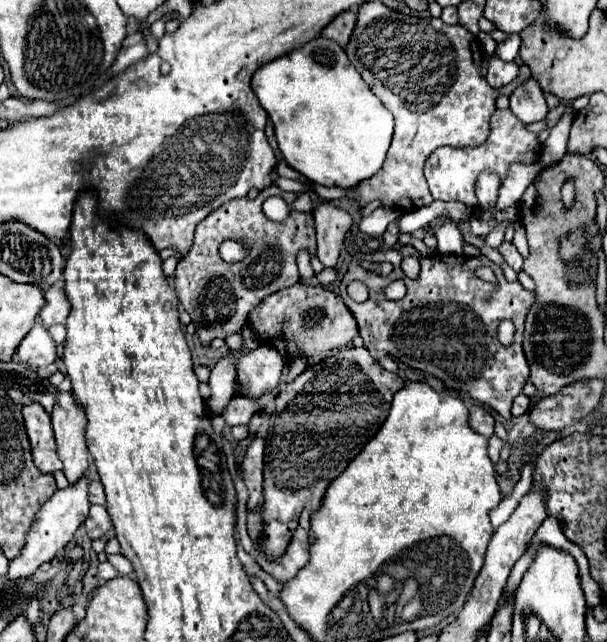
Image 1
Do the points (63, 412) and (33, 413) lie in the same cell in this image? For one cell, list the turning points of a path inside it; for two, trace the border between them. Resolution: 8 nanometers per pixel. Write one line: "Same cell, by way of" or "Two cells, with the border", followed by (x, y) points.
Two cells, with the border (50, 413), (56, 440), (56, 451), (59, 453), (59, 458), (61, 459), (61, 462), (64, 466), (62, 470)

